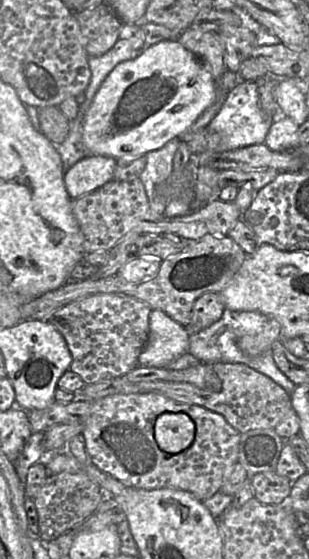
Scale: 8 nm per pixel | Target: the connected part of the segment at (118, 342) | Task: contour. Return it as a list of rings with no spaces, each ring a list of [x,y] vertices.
[[[100,293],[71,302],[49,318],[63,335],[72,356],[71,371],[77,373],[86,385],[127,374],[138,366],[138,357],[145,347],[149,334],[151,308],[143,301],[125,294]]]

